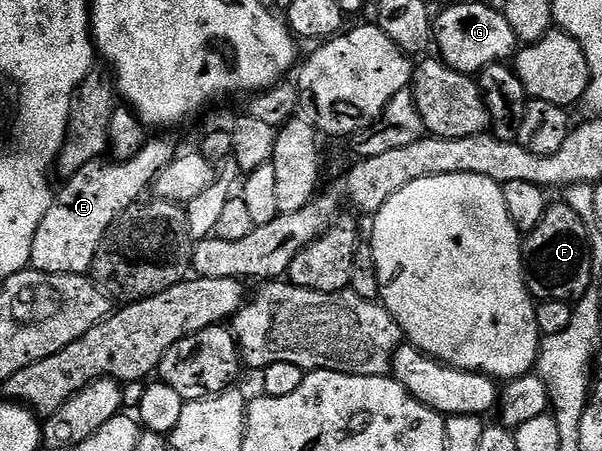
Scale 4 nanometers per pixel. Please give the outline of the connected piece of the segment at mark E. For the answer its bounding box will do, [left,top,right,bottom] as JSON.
[29,138,179,275]

